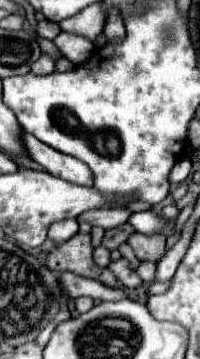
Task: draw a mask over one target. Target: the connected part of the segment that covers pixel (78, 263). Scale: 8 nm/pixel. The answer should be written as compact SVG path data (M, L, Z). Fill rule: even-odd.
M74 234L70 240L56 244L52 252L48 252L46 258L46 268L48 270L68 270L74 272L78 276L86 276L86 278L94 278L106 286L120 286L116 276L108 270L108 268L100 268L98 264L94 264L94 246L90 242L90 234Z

